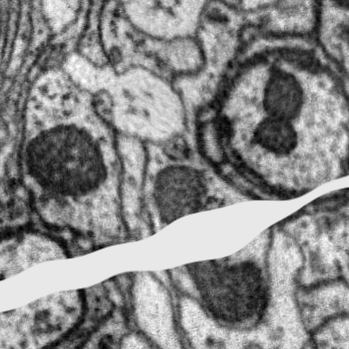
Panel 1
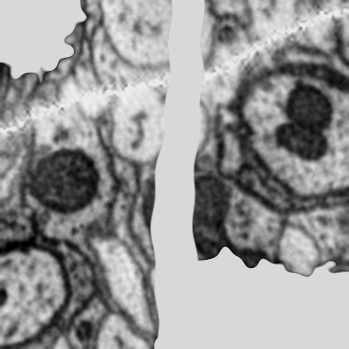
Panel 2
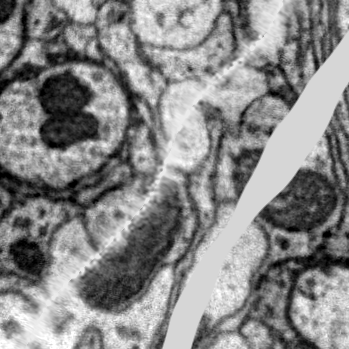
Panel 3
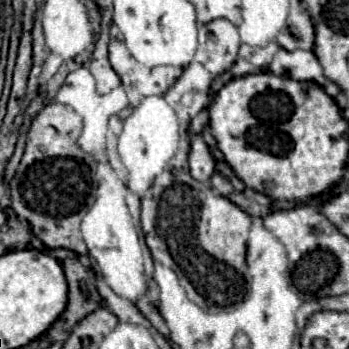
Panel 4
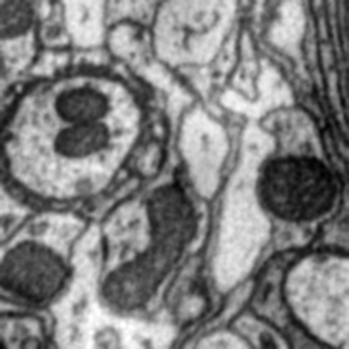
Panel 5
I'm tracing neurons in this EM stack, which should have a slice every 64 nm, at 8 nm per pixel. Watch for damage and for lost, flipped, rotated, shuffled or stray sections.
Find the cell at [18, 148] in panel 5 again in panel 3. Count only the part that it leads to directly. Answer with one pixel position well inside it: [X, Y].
[45, 126]

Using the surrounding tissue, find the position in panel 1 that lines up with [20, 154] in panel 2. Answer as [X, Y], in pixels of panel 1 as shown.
[9, 132]

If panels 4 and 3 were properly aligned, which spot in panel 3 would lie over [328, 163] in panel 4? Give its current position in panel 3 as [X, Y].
[10, 149]

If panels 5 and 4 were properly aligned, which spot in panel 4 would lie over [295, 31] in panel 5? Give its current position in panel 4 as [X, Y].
[53, 31]

